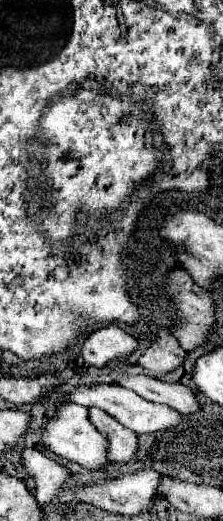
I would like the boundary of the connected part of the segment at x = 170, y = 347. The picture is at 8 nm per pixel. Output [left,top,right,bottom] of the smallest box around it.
[139,330,187,374]

